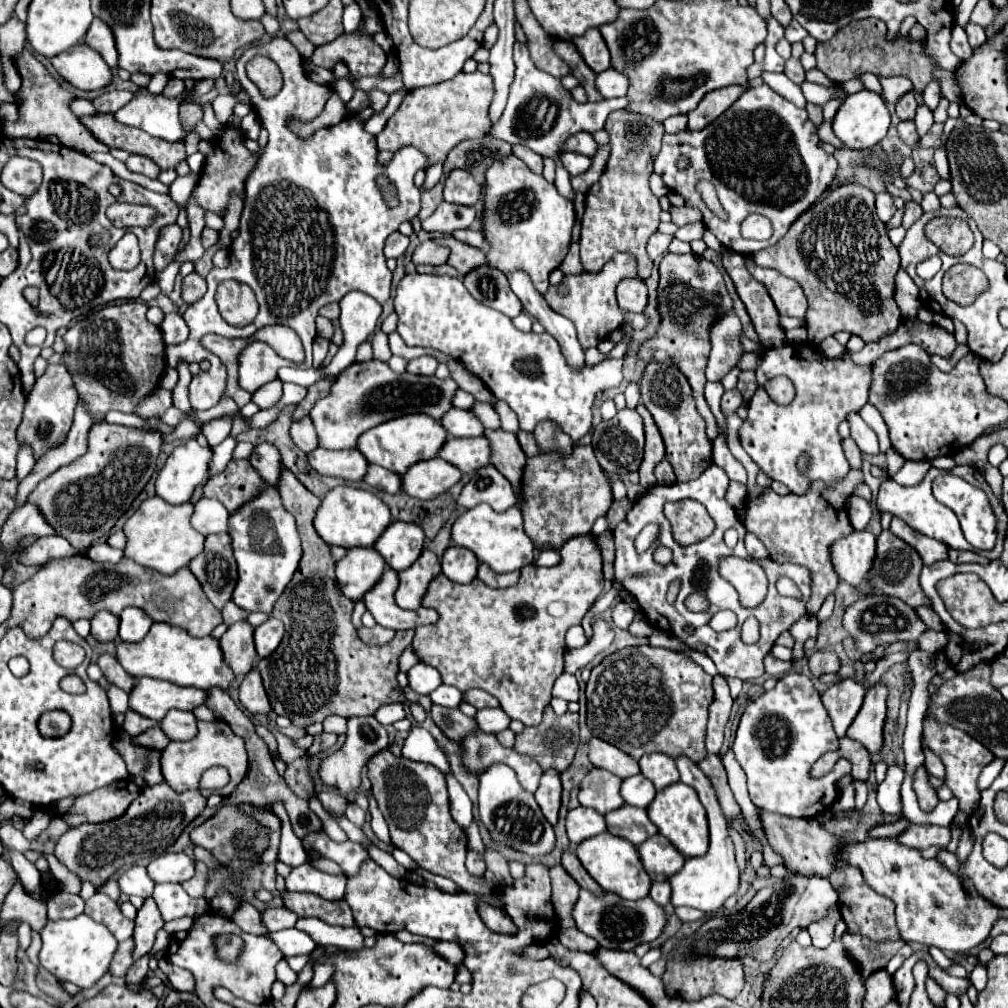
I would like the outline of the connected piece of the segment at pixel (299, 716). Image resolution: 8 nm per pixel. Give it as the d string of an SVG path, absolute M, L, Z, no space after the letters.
M284 470L282 478L280 478L280 496L282 496L284 508L296 518L298 534L302 540L302 560L298 564L298 570L294 572L294 578L290 580L290 584L286 586L286 590L282 592L282 596L278 598L278 602L272 610L272 616L284 622L286 634L284 634L280 646L274 650L274 654L268 656L266 660L260 660L256 666L264 680L268 698L272 700L272 710L278 716L290 718L294 726L306 728L314 722L322 722L324 718L328 718L332 714L338 714L344 718L372 716L384 704L402 702L404 692L396 680L396 674L400 672L398 658L404 652L404 648L412 644L414 630L396 632L392 642L388 642L384 646L364 644L358 638L356 628L350 622L354 602L340 592L340 586L338 586L338 580L334 574L336 560L330 554L330 546L326 542L322 542L322 538L318 536L318 532L314 530L314 524L312 524L314 514L320 506L320 500L310 490L306 490L304 484L300 484L298 478L288 470Z

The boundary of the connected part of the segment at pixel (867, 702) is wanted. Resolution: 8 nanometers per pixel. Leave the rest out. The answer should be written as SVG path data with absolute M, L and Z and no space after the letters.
M878 684L870 688L864 696L864 704L850 724L848 732L850 738L862 742L870 752L880 752L882 748L882 728L886 720L886 698L888 688Z

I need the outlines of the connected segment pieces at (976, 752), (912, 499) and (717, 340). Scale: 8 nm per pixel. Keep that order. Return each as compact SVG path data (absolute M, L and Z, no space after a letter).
M929 716L925 717L923 722L922 744L944 762L946 786L950 786L954 796L960 800L960 808L964 812L972 814L976 810L978 798L980 798L978 788L976 788L976 780L978 780L982 768L994 760L994 754L988 748L984 748L984 744L976 742L974 738L969 737L963 731L948 724L940 724Z
M930 468L928 474L924 476L924 480L916 486L898 486L892 478L884 480L882 486L880 486L880 492L878 492L878 498L876 498L876 506L880 512L890 512L898 518L902 518L908 526L912 526L916 532L920 534L926 534L930 538L936 538L936 540L942 540L944 544L948 544L950 548L956 548L956 550L974 550L968 540L964 538L962 530L960 530L960 524L958 524L958 518L956 514L946 508L944 504L940 504L938 500L934 500L932 496L932 480L942 474L944 470L938 470L938 468Z
M734 312L722 314L714 320L710 328L710 360L706 366L706 378L712 382L722 380L732 366L738 362L742 350L738 350L738 330L742 330L742 324Z

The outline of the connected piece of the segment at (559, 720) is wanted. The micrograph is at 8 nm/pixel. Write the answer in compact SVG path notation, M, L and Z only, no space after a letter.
M548 706L544 710L544 720L540 726L536 728L524 728L518 736L516 736L516 744L514 744L514 750L518 754L526 754L530 758L534 758L542 770L558 770L558 772L564 772L572 758L574 758L574 752L578 748L578 714L572 714L572 712L566 712L562 716L556 716L552 706Z

